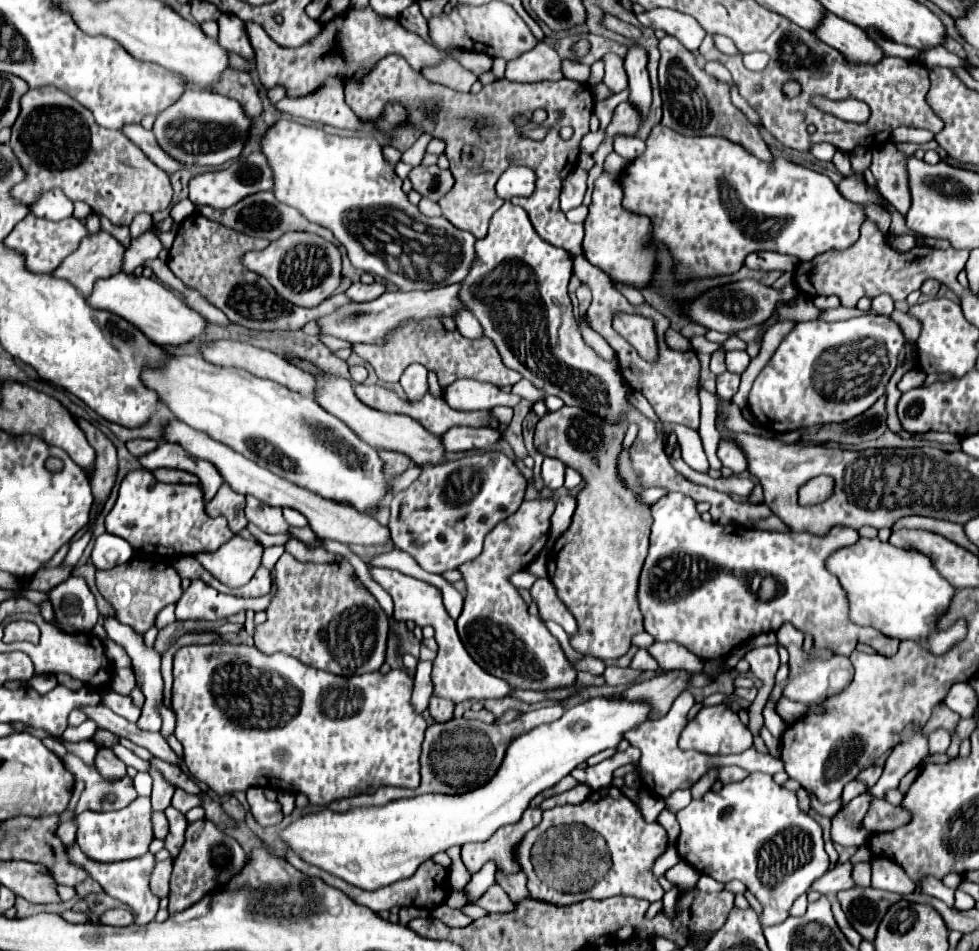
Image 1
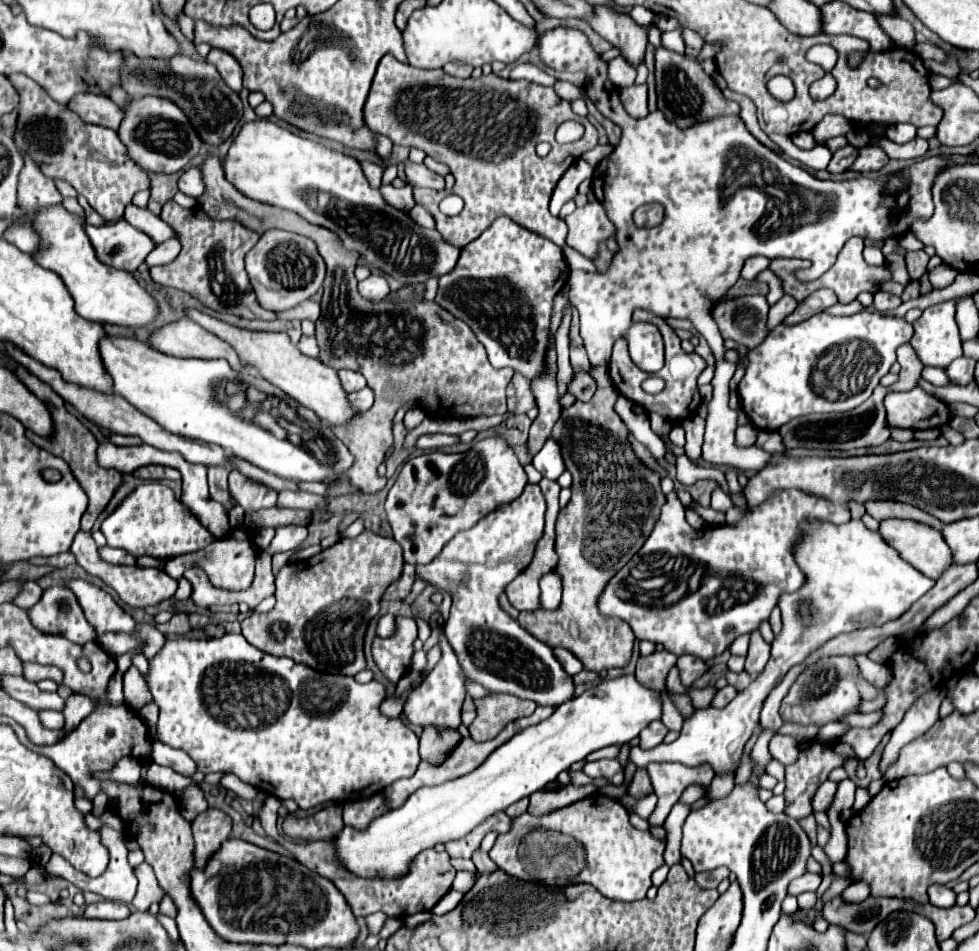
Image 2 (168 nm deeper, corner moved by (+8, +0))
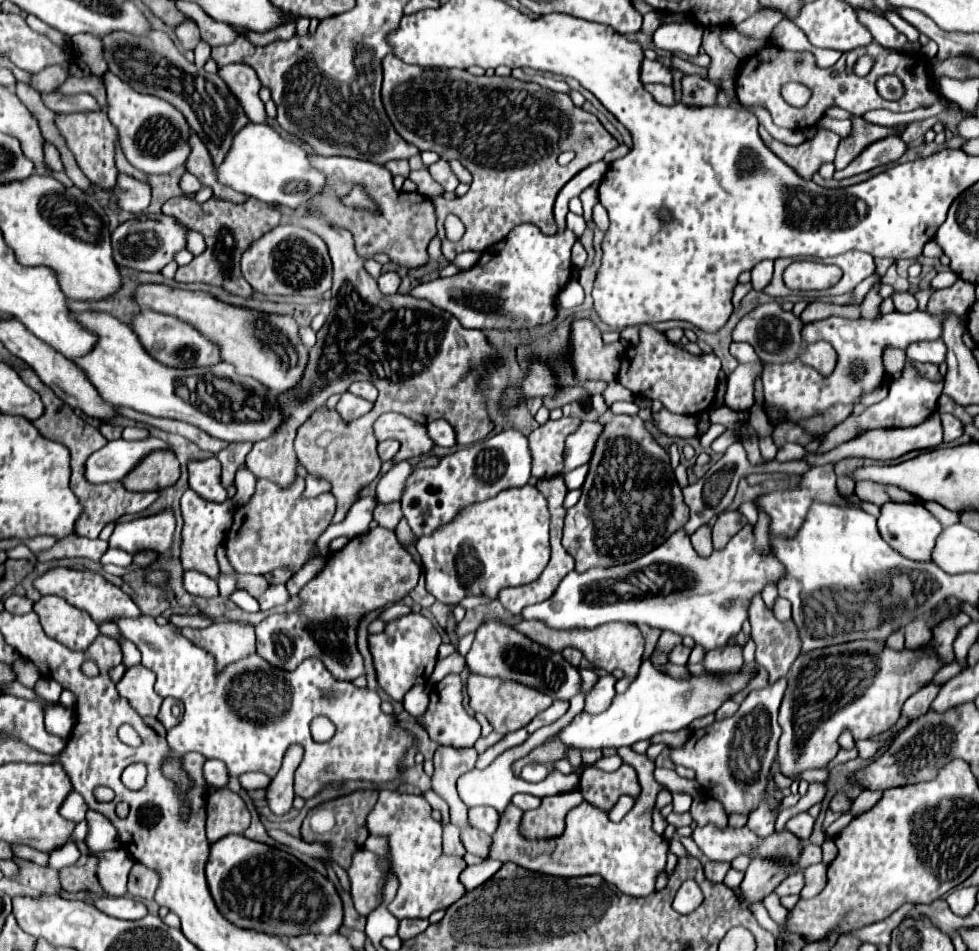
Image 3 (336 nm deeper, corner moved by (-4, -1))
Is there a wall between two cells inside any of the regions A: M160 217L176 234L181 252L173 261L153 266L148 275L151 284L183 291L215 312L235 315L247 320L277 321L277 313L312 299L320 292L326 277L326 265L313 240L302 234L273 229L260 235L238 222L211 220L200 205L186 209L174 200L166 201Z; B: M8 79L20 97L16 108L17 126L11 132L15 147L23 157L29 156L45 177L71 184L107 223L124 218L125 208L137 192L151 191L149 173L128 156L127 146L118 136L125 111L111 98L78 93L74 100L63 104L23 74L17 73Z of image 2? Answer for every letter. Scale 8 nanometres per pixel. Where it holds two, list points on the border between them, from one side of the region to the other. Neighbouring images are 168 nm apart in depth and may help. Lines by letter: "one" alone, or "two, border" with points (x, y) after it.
A: two, border (260, 235), (244, 258), (244, 269), (256, 299), (264, 307), (276, 313)
B: two, border (67, 105), (84, 121), (104, 125), (117, 132)

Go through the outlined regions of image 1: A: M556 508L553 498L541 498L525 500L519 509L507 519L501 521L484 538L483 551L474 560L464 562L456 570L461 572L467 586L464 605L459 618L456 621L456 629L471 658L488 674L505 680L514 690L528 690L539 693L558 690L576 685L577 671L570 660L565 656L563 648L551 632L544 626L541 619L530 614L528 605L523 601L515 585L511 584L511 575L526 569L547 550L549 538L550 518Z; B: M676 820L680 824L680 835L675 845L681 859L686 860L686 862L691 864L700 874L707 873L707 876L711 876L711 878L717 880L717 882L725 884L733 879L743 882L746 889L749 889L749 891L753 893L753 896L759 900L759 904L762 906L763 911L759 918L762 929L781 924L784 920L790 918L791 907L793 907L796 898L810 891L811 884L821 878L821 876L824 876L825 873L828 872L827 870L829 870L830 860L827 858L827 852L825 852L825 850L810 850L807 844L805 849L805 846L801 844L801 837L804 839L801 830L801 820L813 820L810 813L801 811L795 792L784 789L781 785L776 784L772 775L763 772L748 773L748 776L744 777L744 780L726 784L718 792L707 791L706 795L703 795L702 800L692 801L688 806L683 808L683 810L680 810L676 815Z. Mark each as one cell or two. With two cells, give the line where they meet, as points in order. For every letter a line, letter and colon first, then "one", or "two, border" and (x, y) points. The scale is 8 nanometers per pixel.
A: one
B: one

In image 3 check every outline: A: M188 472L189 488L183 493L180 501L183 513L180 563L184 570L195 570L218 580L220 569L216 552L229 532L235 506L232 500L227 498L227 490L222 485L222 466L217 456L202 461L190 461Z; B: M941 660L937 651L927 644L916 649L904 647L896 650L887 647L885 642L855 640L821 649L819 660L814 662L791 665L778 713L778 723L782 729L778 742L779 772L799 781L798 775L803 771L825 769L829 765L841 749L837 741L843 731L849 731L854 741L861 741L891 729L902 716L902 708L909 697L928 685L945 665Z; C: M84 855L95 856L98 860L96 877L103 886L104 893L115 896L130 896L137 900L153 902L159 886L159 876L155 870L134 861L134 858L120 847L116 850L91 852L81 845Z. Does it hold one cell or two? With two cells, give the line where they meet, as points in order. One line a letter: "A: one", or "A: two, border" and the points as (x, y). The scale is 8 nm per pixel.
A: two, border (189, 488), (207, 500), (221, 501), (227, 499)
B: one
C: two, border (135, 862), (130, 867), (127, 876), (127, 894)

